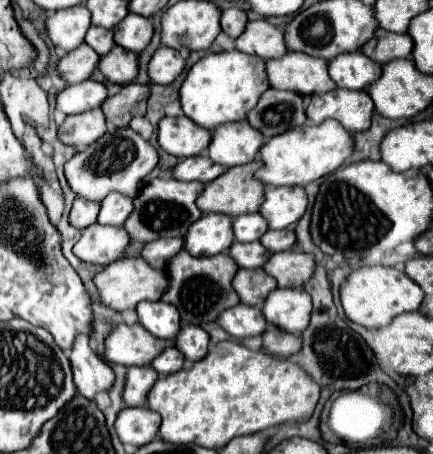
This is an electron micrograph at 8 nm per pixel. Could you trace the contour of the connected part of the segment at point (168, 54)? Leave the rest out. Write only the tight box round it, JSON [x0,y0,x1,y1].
[147,46,185,84]

